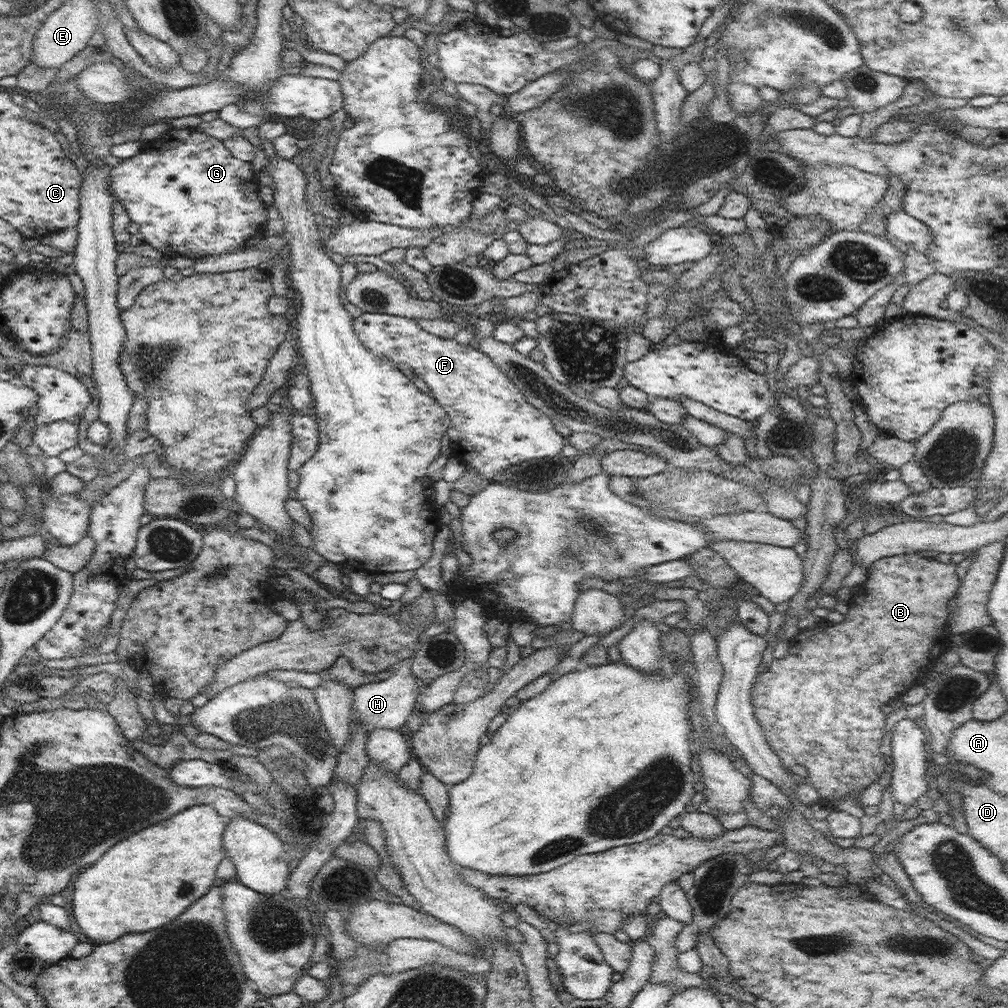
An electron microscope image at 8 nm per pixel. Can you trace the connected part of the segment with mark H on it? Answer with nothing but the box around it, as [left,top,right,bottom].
[352,660,425,732]

